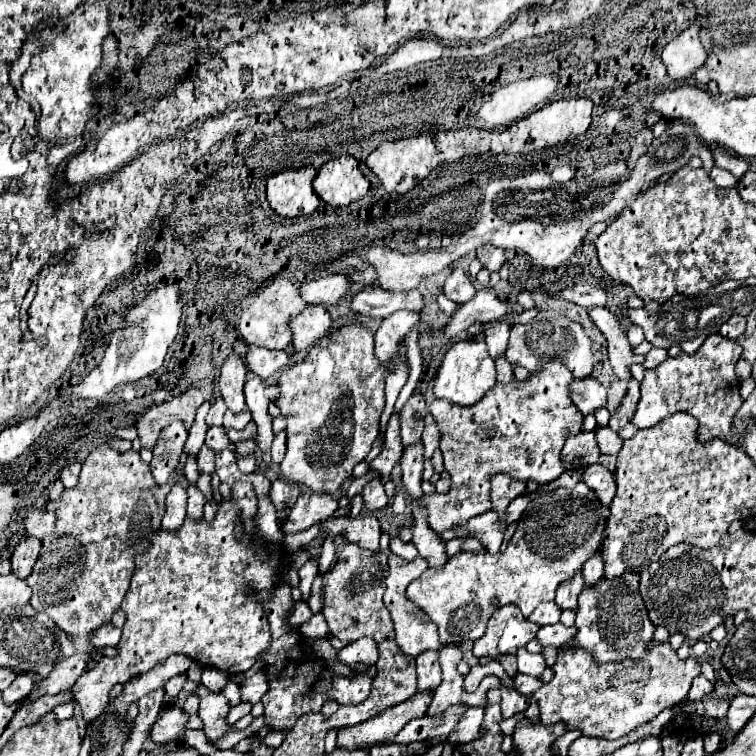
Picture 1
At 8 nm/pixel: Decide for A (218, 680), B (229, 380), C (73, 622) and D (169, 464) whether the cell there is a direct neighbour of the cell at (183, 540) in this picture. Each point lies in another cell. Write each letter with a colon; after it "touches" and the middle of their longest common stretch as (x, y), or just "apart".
A: touches (218, 669)
B: apart
C: touches (133, 566)
D: apart

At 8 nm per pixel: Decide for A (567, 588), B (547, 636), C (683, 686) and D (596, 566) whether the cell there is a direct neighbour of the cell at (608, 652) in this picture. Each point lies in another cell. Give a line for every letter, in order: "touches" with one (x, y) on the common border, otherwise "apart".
A: touches (577, 598)
B: touches (575, 636)
C: touches (610, 661)
D: touches (594, 583)

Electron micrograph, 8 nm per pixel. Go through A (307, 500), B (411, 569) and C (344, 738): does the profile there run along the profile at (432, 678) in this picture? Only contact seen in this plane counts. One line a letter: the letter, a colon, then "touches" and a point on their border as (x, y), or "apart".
A: apart
B: touches (426, 651)
C: touches (425, 690)

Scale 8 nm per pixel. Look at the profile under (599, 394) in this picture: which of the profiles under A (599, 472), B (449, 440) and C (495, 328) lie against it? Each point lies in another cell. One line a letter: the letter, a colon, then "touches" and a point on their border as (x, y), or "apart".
A: apart
B: touches (571, 398)
C: apart

